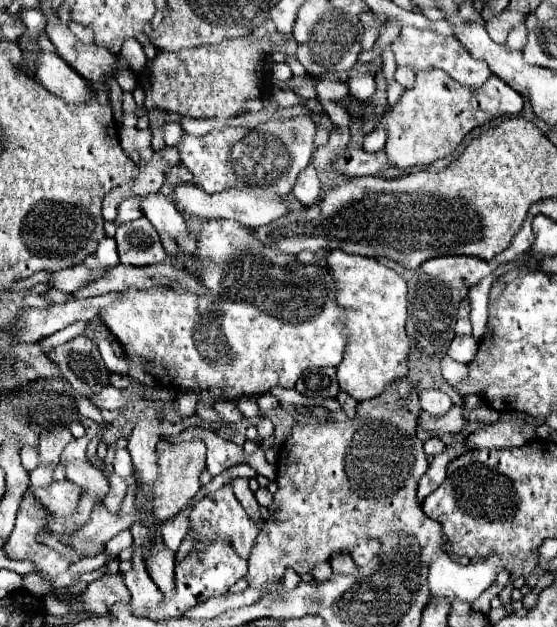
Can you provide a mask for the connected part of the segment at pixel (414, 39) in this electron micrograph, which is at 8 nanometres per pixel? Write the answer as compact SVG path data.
M402 27L400 35L392 43L392 51L396 55L398 65L412 67L414 71L426 71L426 69L438 67L438 69L444 69L454 81L458 81L460 85L466 85L466 87L480 87L492 75L488 65L484 61L472 59L472 55L454 37L444 37L444 35L434 33L430 29Z

